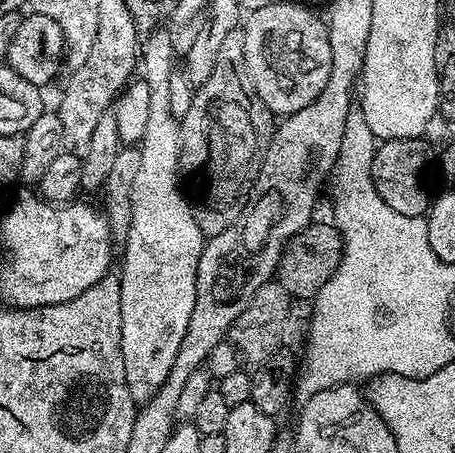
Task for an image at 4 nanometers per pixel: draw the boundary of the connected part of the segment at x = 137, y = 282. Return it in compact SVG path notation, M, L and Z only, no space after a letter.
M155 29L145 38L140 49L140 80L148 83L152 100L148 103L148 128L140 142L140 168L132 186L132 227L128 227L128 239L120 253L120 347L124 359L124 379L128 383L130 398L135 403L149 401L160 383L168 379L172 363L176 363L176 351L180 351L180 343L184 343L188 319L192 319L192 307L196 307L196 271L204 244L204 235L198 226L199 218L180 184L178 164L182 127L179 118L172 111L170 94L172 75L176 71L173 61L174 41L164 29Z

